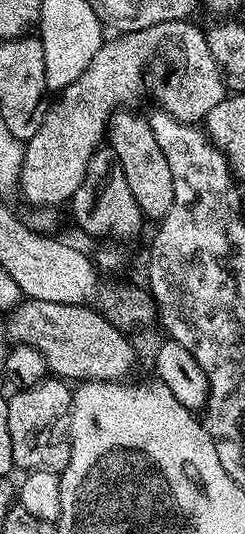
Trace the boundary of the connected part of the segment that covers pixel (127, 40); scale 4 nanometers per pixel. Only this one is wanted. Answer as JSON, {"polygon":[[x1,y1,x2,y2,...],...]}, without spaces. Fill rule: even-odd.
{"polygon":[[188,19,159,22,147,29,120,33,113,40,104,41,87,69,60,93,59,104,48,107,43,126,24,145,24,158,21,160,20,178,17,183,24,198,35,206,55,206,68,203,75,191,85,181,90,159,102,145,112,119,113,106,137,106,145,92,145,68,173,68,173,101,167,104,179,122,200,125,214,106,227,95,227,85,221,68,207,46,207,38,202,29,197,29]]}

